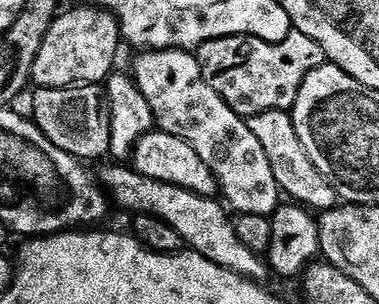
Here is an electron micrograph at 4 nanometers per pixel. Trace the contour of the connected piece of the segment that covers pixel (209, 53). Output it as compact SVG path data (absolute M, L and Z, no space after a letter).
M293 29L284 41L276 43L268 43L252 35L212 39L197 48L196 56L206 83L244 119L250 119L250 116L256 113L260 115L272 109L291 110L305 78L328 59L324 46L299 29Z

